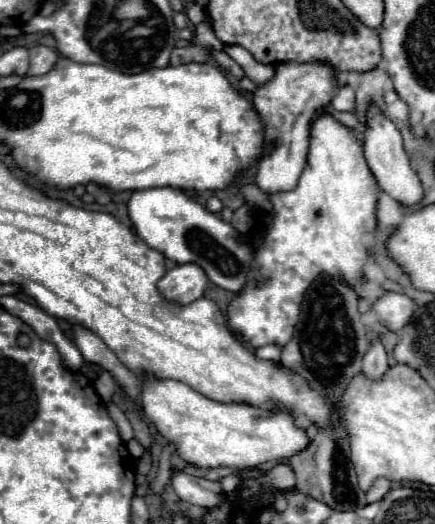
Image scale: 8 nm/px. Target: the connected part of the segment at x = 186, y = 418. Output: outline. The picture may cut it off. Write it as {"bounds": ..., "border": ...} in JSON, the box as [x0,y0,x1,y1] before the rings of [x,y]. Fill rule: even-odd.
{"bounds":[140,378,308,468],"border":[[[142,378],[140,400],[144,420],[152,422],[168,442],[174,442],[178,454],[188,464],[200,468],[258,466],[270,460],[292,458],[308,446],[306,432],[294,424],[290,414],[266,412],[248,404],[222,404],[178,380]]]}

